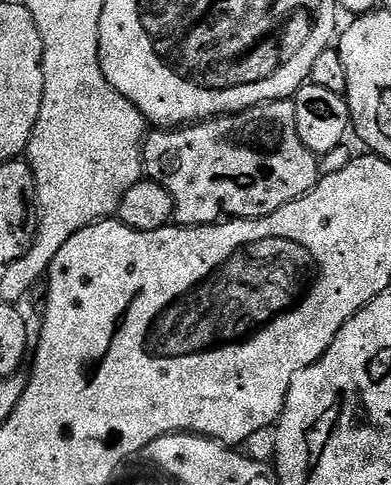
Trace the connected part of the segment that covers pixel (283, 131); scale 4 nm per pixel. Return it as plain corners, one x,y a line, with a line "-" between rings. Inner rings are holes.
294,100
286,101
266,101
263,105
254,105
251,109
242,109
240,113
228,113
222,117
211,117
207,121
196,121
193,125
185,125
174,129
160,128
158,131
151,131
146,134
143,142
143,172
148,178
157,183
161,183
161,187
165,187
165,191
169,191
169,195
173,195
173,207
175,208
175,221
180,225
214,225
224,219
254,219
256,217
268,217
273,211
277,211
281,207
285,207
289,203
293,203
299,197
305,196
320,179
319,157
309,151
309,147
305,147
305,143
301,143
301,135
297,135
297,115
295,114

